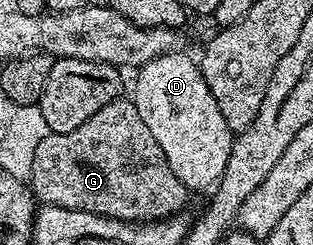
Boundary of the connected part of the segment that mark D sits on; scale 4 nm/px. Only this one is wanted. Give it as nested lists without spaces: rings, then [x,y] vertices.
[[[176,49],[153,57],[138,68],[134,75],[133,102],[137,113],[141,113],[141,121],[145,121],[149,133],[153,133],[153,141],[161,145],[161,153],[165,153],[165,161],[169,161],[169,169],[173,169],[177,181],[184,183],[191,193],[201,190],[202,187],[214,188],[225,169],[225,161],[229,161],[233,133],[225,117],[221,117],[221,109],[217,109],[217,101],[213,101],[213,93],[209,93],[209,87],[205,85],[198,62],[194,58],[190,59],[183,49]]]

